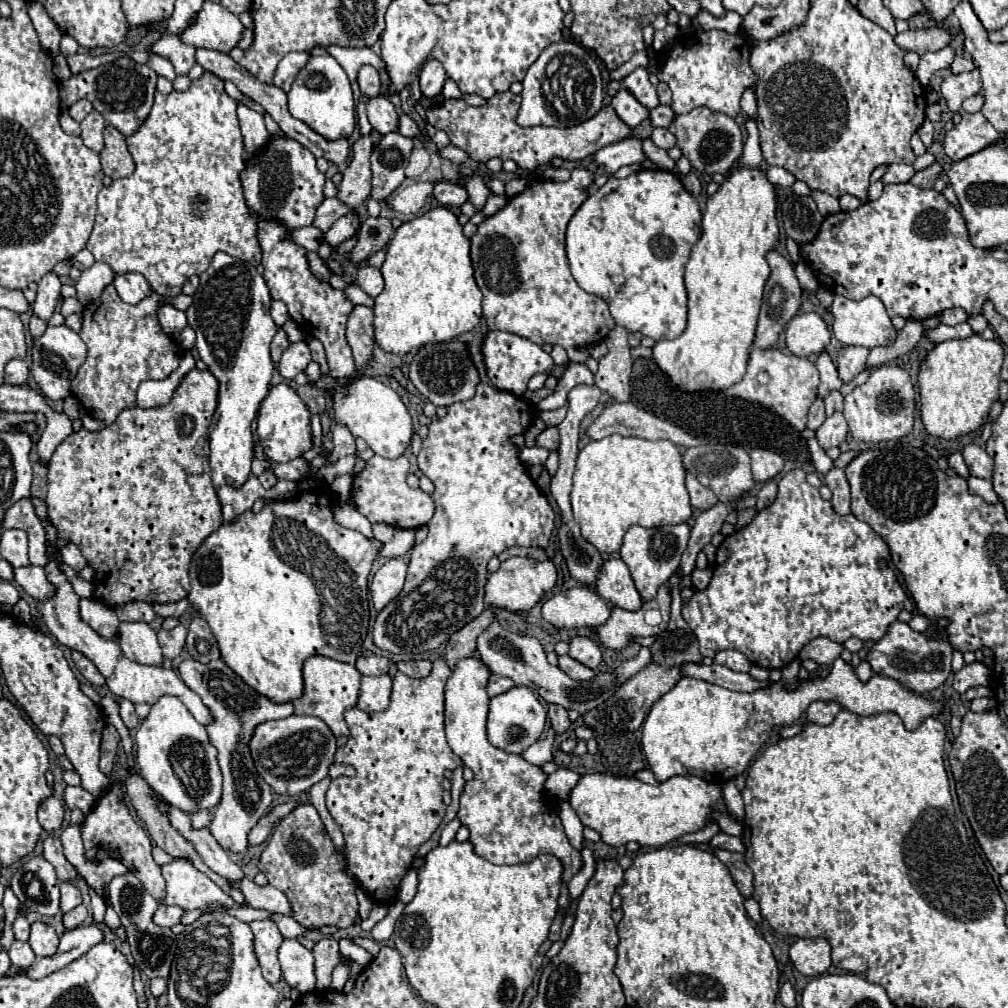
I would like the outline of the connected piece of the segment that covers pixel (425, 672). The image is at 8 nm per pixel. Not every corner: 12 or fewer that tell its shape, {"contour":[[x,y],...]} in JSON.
{"contour":[[400,661],[400,673],[422,679],[430,675],[430,661]]}

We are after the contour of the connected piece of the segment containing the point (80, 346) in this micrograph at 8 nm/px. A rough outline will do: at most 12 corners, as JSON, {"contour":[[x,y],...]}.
{"contour":[[66,325],[32,345],[32,375],[44,397],[68,397],[86,345]]}

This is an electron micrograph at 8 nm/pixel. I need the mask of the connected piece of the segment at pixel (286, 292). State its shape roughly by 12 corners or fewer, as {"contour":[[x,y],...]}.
{"contour":[[258,219],[272,299],[324,343],[334,379],[354,373],[346,321],[354,305],[318,281],[306,249]]}

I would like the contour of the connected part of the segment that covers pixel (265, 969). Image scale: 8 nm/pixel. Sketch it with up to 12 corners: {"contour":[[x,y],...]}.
{"contour":[[270,919],[252,921],[254,953],[262,975],[282,977],[276,953],[284,937]]}

